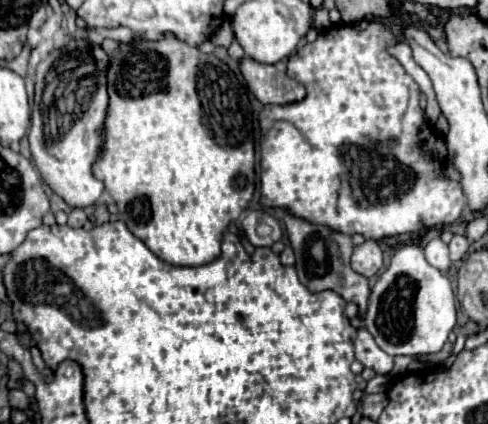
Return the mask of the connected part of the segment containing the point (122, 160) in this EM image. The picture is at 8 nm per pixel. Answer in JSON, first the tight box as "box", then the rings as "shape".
{"box":[92,34,256,266],"shape":[[[172,34],[156,42],[136,38],[132,44],[120,44],[120,50],[110,56],[112,56],[112,64],[108,70],[110,108],[108,108],[108,120],[106,120],[106,140],[92,172],[98,180],[104,182],[108,194],[114,198],[120,218],[128,226],[128,230],[136,238],[144,240],[144,244],[148,244],[148,248],[152,248],[152,252],[156,252],[160,260],[176,266],[204,266],[220,256],[224,230],[228,228],[230,222],[234,222],[242,214],[242,210],[248,206],[248,202],[254,196],[254,188],[256,188],[254,138],[252,138],[252,106],[248,100],[248,92],[238,82],[236,74],[230,72],[230,68],[222,60],[218,60],[214,54],[202,54],[198,48],[176,40]]]}

